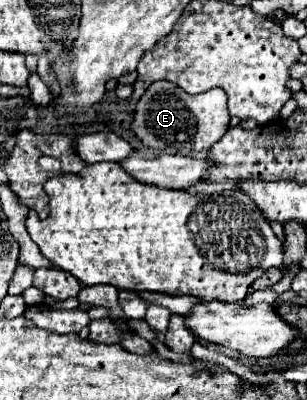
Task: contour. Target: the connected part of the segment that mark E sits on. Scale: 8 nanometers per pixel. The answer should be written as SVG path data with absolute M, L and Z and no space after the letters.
M161 80L151 84L139 98L131 114L131 130L135 136L153 150L169 150L189 156L193 150L211 148L219 142L229 128L227 94L221 88L211 88L203 94L187 94L177 84Z

